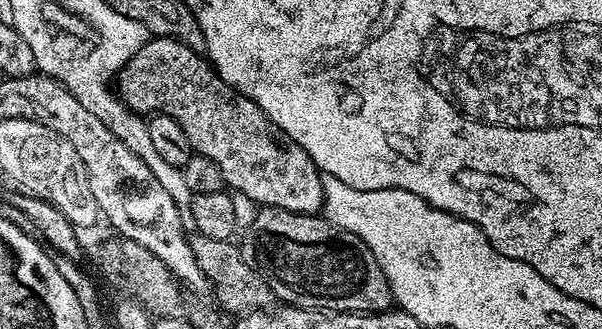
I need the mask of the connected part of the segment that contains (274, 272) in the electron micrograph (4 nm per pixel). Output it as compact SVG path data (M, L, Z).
M273 208L259 209L251 226L241 235L244 260L269 286L279 303L305 310L341 310L343 312L381 312L395 305L394 293L372 252L352 232L333 226L318 214L297 214Z

